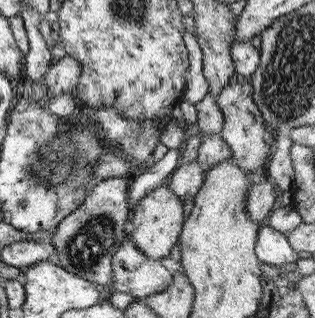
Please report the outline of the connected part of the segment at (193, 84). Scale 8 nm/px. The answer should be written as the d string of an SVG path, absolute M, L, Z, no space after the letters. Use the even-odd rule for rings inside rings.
M184 29L181 39L187 50L187 59L189 60L184 76L185 90L181 99L194 105L208 93L208 84L202 73L202 52L196 42L194 33L190 30Z

